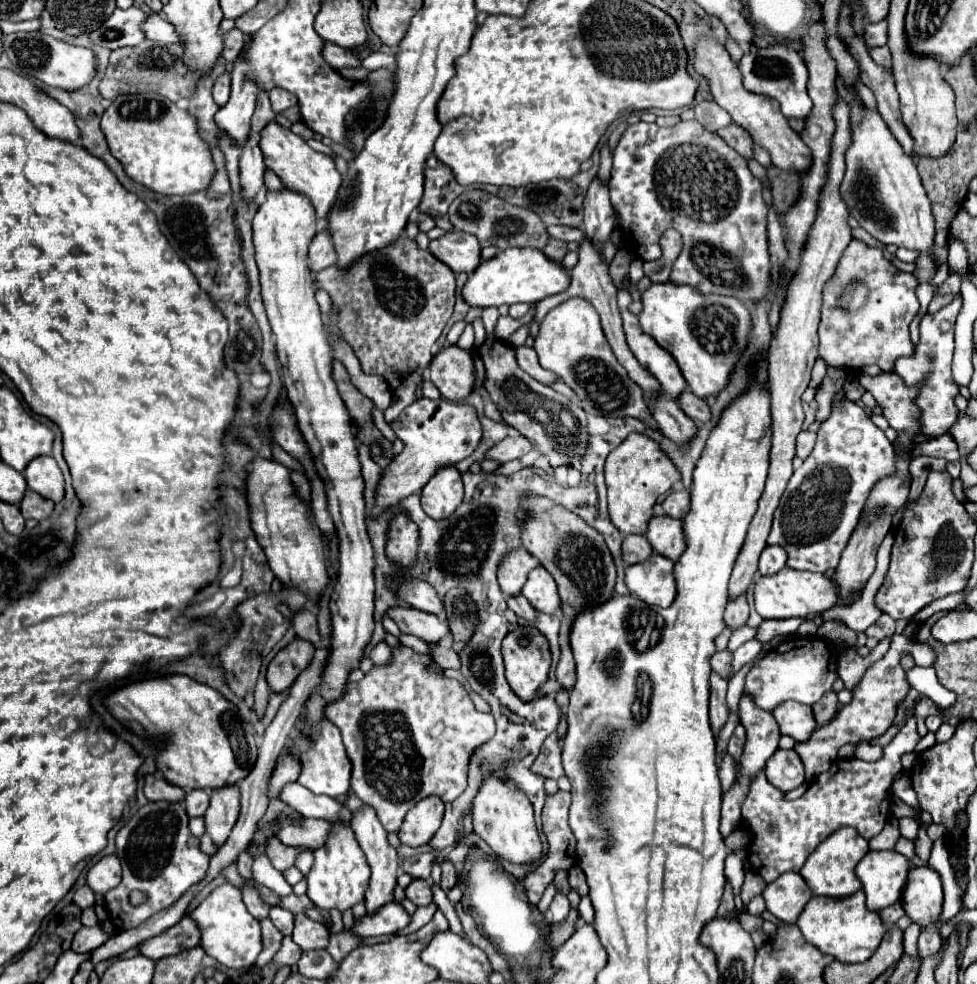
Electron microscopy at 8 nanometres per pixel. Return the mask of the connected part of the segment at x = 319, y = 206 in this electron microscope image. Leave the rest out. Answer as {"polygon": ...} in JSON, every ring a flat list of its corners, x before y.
{"polygon":[[271,121,267,129,263,129,261,137,261,149,265,157,265,165,275,171,275,175,281,179,283,187,295,193,305,195,311,205,315,207,315,219,319,225,327,225,327,217,335,205,339,187,341,187,341,173,335,167,335,161,329,155,313,151,299,135,291,133,291,129,285,129]]}

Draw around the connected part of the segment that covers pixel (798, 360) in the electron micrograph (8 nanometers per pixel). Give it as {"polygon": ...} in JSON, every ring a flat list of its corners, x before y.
{"polygon":[[837,93,837,101,833,105,833,119,835,119,837,127,835,127,835,133,833,133,833,139,831,139,831,153,829,153,829,163,827,163,827,181,821,187,819,211,817,211,817,217,815,217,815,221,809,229,809,235,807,235,807,241,805,241,807,245,803,245,801,263,799,263,797,271,793,273,793,277,789,281,785,305,781,309,781,319,779,319,777,329,773,331,769,353,767,353,767,391,771,395,771,455,769,455,771,463,769,463,767,485,765,485,765,491,759,499,759,509,757,509,757,513,755,513,751,525,749,525,745,543,741,547,741,553,739,553,737,563,733,567,733,573,731,573,729,599,745,593,747,587,751,585,751,581,757,573,759,555,767,545,765,541,767,541,769,531,771,531,773,513,779,505,779,499,781,499,789,479,791,479,791,473,793,473,791,459,795,457,795,437,801,433,801,425,803,425,801,395,809,385,811,367,813,367,813,363,819,355,817,353,817,347,819,347,817,325,819,325,819,319,821,319,823,285,835,273,839,257,843,255,849,241,853,239,851,227,847,223,849,211,847,211,847,205,845,205,843,195,841,195,841,183,843,183,843,175,845,175,845,153,851,145,851,133,853,133,851,131,851,107,839,93]]}

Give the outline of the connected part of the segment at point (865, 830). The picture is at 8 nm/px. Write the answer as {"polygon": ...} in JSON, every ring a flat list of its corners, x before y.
{"polygon":[[911,717,901,725,897,735,883,747,883,757,879,761,867,763,867,761,859,761,859,759,835,759,831,763,829,771,821,773,809,785,809,789,795,801,785,801,781,791,773,789,773,785,765,779,765,773,759,773,755,777,755,781,751,783,747,799,743,801,743,817,747,819,749,829,755,833,755,839,749,847,751,869,755,873,759,873,767,883,771,883,785,871,799,871,803,867,803,863,807,861,807,857,813,853,813,849,821,841,825,841,831,833,835,833,839,827,855,827,859,831,859,835,865,837,867,841,873,839,875,835,879,835,891,815,889,789,891,789,895,775,901,773,901,757,905,753,911,753,915,749,917,741,919,741,919,735,915,729,915,717]]}

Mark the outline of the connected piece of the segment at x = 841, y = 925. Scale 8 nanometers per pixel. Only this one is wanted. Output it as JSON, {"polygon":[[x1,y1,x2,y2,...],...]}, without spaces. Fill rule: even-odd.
{"polygon":[[863,891,847,897,847,901,827,901,825,897,811,897,797,919,797,927,801,929,807,943,817,947,825,955,833,955,841,963,869,961,885,935,885,925,879,921,879,915,871,913,865,907]]}

